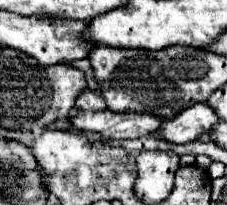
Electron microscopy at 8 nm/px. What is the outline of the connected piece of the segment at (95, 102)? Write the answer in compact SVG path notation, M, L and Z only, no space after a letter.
M84 89L84 93L80 93L80 97L76 99L76 107L82 109L82 111L98 111L98 109L104 109L104 99L98 97L96 91L90 91L90 89Z

